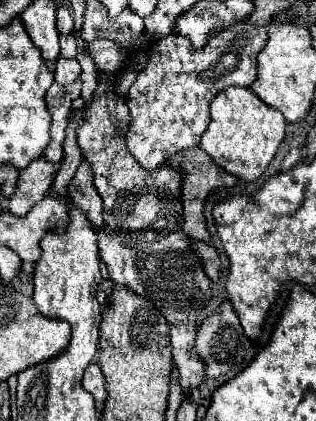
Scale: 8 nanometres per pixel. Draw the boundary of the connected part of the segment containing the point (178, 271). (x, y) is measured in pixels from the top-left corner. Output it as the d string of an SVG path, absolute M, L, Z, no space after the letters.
M101 80L95 90L95 98L85 112L85 124L77 132L77 144L85 162L77 168L69 192L77 208L87 212L95 232L103 228L103 232L99 232L99 252L101 260L109 268L111 280L151 300L169 322L169 338L173 346L173 360L179 368L181 388L183 392L193 392L205 376L203 362L195 356L193 340L197 316L211 298L211 280L205 276L201 260L183 232L179 170L159 168L151 172L133 160L123 134L117 134L117 126L125 128L127 124L129 108L125 100L115 96L113 88L105 86Z

